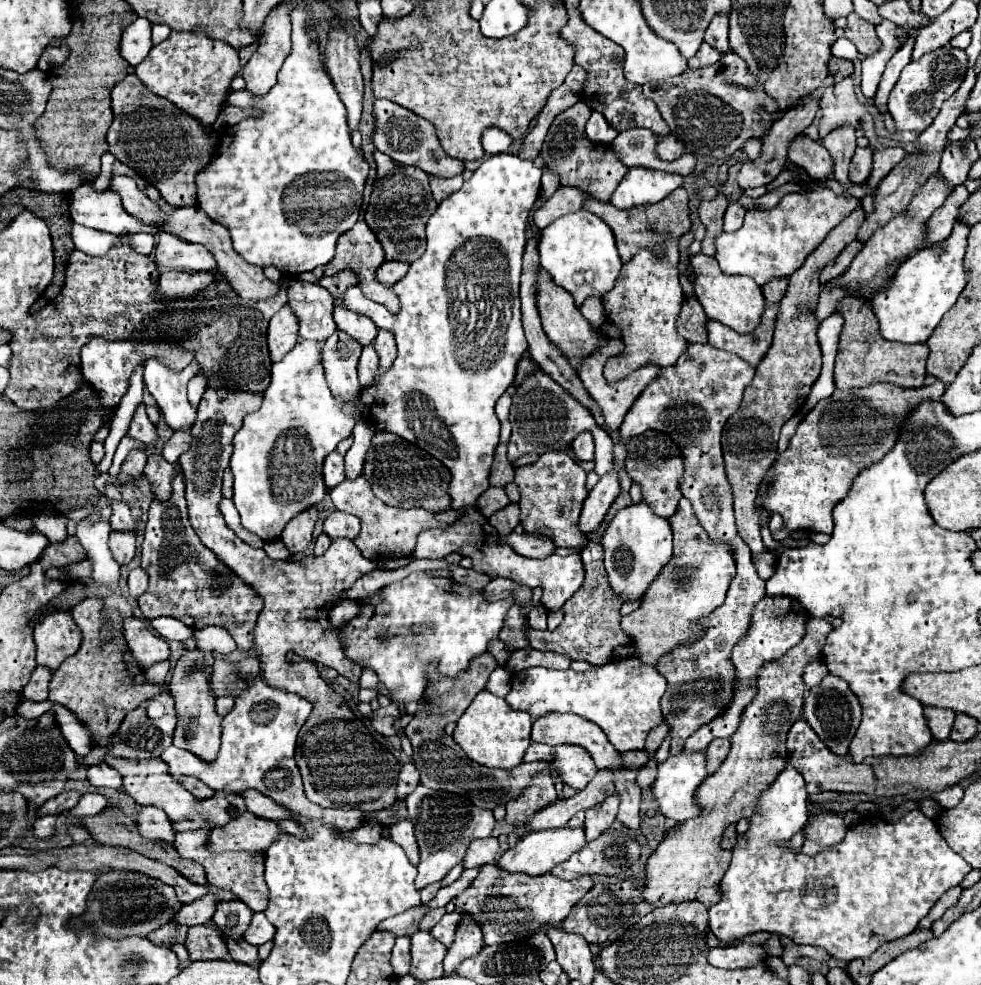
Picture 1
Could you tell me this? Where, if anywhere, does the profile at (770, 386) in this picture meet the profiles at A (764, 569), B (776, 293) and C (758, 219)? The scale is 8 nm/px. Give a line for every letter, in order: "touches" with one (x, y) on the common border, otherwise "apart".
A: touches (761, 553)
B: touches (785, 291)
C: touches (823, 241)

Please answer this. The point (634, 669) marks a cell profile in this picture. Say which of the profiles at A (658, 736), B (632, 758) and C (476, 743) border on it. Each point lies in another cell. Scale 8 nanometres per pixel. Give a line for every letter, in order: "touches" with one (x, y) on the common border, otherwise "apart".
A: touches (649, 732)
B: touches (632, 750)
C: touches (518, 710)

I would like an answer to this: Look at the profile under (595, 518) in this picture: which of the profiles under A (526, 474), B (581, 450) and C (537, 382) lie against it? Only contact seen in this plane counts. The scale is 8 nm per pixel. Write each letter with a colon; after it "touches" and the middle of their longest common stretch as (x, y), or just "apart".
A: touches (579, 517)
B: apart
C: touches (608, 472)

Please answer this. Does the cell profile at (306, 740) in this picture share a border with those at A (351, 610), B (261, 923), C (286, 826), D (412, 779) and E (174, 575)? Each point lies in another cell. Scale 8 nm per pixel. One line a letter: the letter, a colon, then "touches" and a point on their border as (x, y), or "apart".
A: touches (328, 615)
B: apart
C: apart
D: touches (397, 782)
E: touches (219, 559)

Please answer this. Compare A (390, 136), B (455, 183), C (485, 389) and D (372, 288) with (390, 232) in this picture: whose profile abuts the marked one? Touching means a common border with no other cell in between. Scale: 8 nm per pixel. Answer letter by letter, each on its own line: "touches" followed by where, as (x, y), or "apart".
A: touches (401, 163)
B: touches (431, 191)
C: touches (425, 236)
D: touches (376, 237)

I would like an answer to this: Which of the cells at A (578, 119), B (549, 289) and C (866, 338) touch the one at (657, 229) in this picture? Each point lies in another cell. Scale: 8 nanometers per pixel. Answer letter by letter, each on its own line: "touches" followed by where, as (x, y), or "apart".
A: touches (597, 199)
B: apart
C: apart

